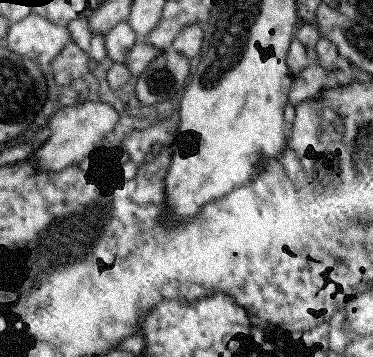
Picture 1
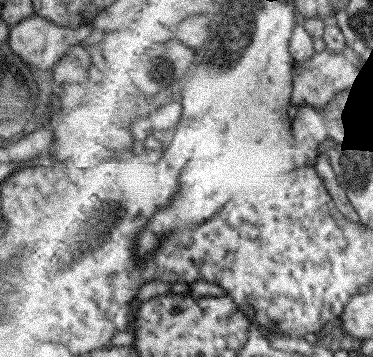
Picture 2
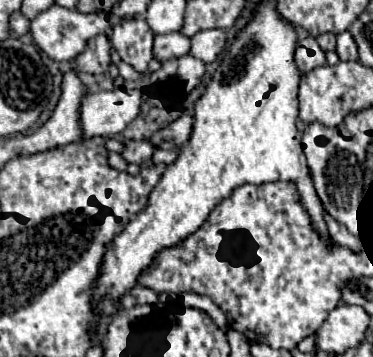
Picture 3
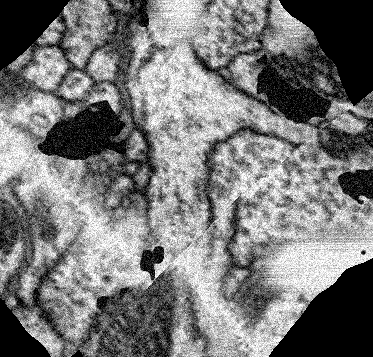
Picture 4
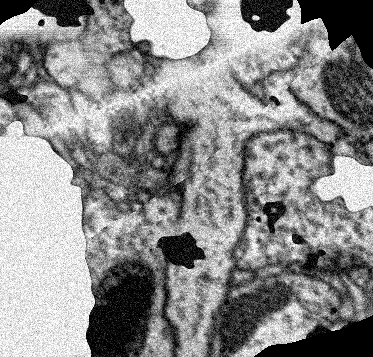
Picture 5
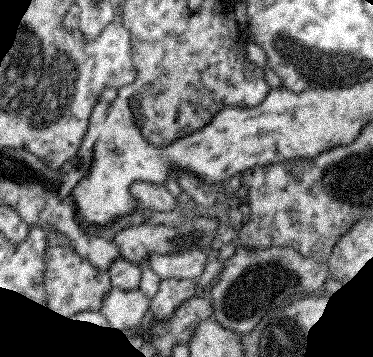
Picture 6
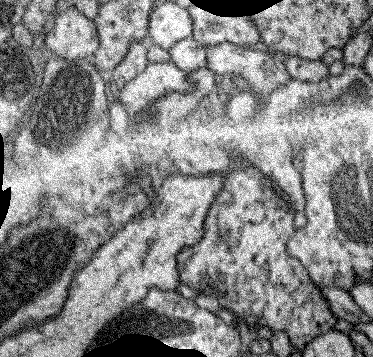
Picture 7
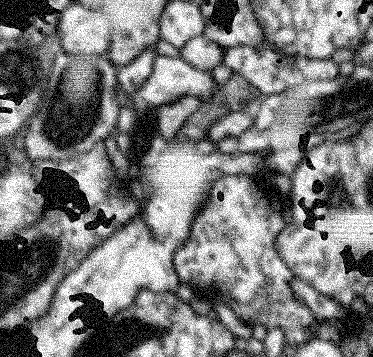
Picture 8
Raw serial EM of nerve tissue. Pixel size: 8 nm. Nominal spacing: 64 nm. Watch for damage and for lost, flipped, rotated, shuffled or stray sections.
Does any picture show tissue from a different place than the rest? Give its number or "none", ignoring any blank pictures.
none

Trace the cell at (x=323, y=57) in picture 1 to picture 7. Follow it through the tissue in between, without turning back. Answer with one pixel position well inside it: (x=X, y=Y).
(x=355, y=54)

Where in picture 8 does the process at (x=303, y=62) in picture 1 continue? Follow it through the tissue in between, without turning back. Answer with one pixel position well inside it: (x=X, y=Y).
(x=313, y=69)

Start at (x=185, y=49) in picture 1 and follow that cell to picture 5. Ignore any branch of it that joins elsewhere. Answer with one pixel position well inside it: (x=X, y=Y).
(x=126, y=70)

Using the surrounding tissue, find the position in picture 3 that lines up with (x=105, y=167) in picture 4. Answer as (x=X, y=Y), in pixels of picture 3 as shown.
(x=148, y=126)

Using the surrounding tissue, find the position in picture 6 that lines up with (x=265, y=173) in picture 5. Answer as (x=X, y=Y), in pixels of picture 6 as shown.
(x=178, y=111)

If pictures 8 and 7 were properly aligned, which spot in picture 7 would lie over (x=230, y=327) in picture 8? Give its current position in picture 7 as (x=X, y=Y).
(x=238, y=324)

